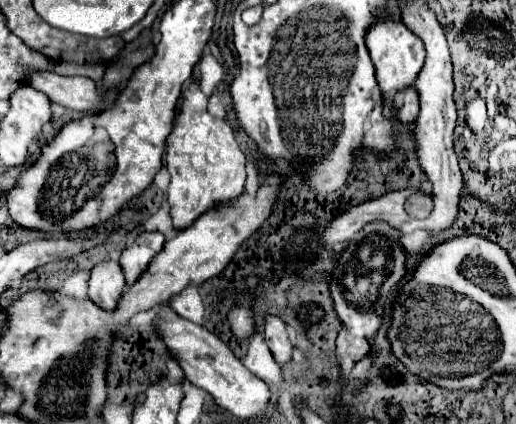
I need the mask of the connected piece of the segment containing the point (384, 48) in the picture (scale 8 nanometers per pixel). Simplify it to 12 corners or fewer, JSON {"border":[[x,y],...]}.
{"border":[[382,17],[364,43],[382,93],[414,85],[424,45]]}

